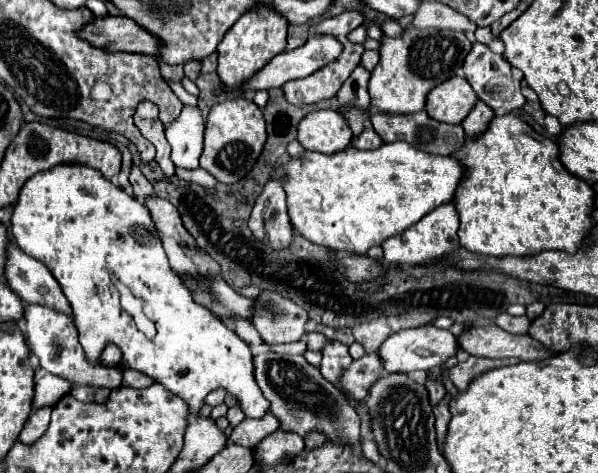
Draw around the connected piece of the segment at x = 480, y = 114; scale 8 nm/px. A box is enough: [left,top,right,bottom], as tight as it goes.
[462,102,494,138]

